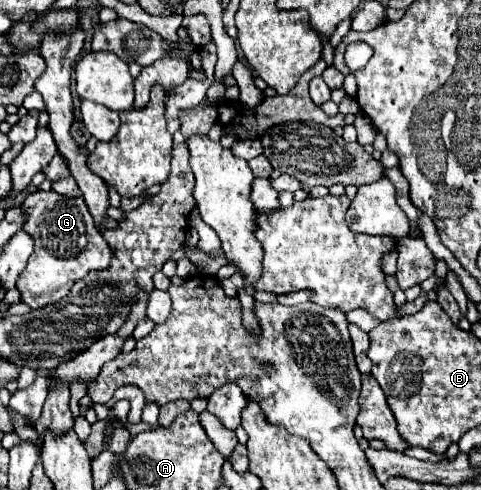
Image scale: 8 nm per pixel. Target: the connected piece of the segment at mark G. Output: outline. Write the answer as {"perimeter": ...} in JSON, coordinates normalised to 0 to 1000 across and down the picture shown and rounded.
{"perimeter":[[[77,388],[56,396],[44,412],[44,429],[52,445],[48,469],[69,482],[73,510],[35,571],[35,592],[44,596],[44,612],[64,629],[89,629],[131,612],[160,571],[177,567],[193,551],[218,551],[227,543],[231,506],[198,465],[193,441],[185,437],[173,404],[127,400],[110,388]]]}

